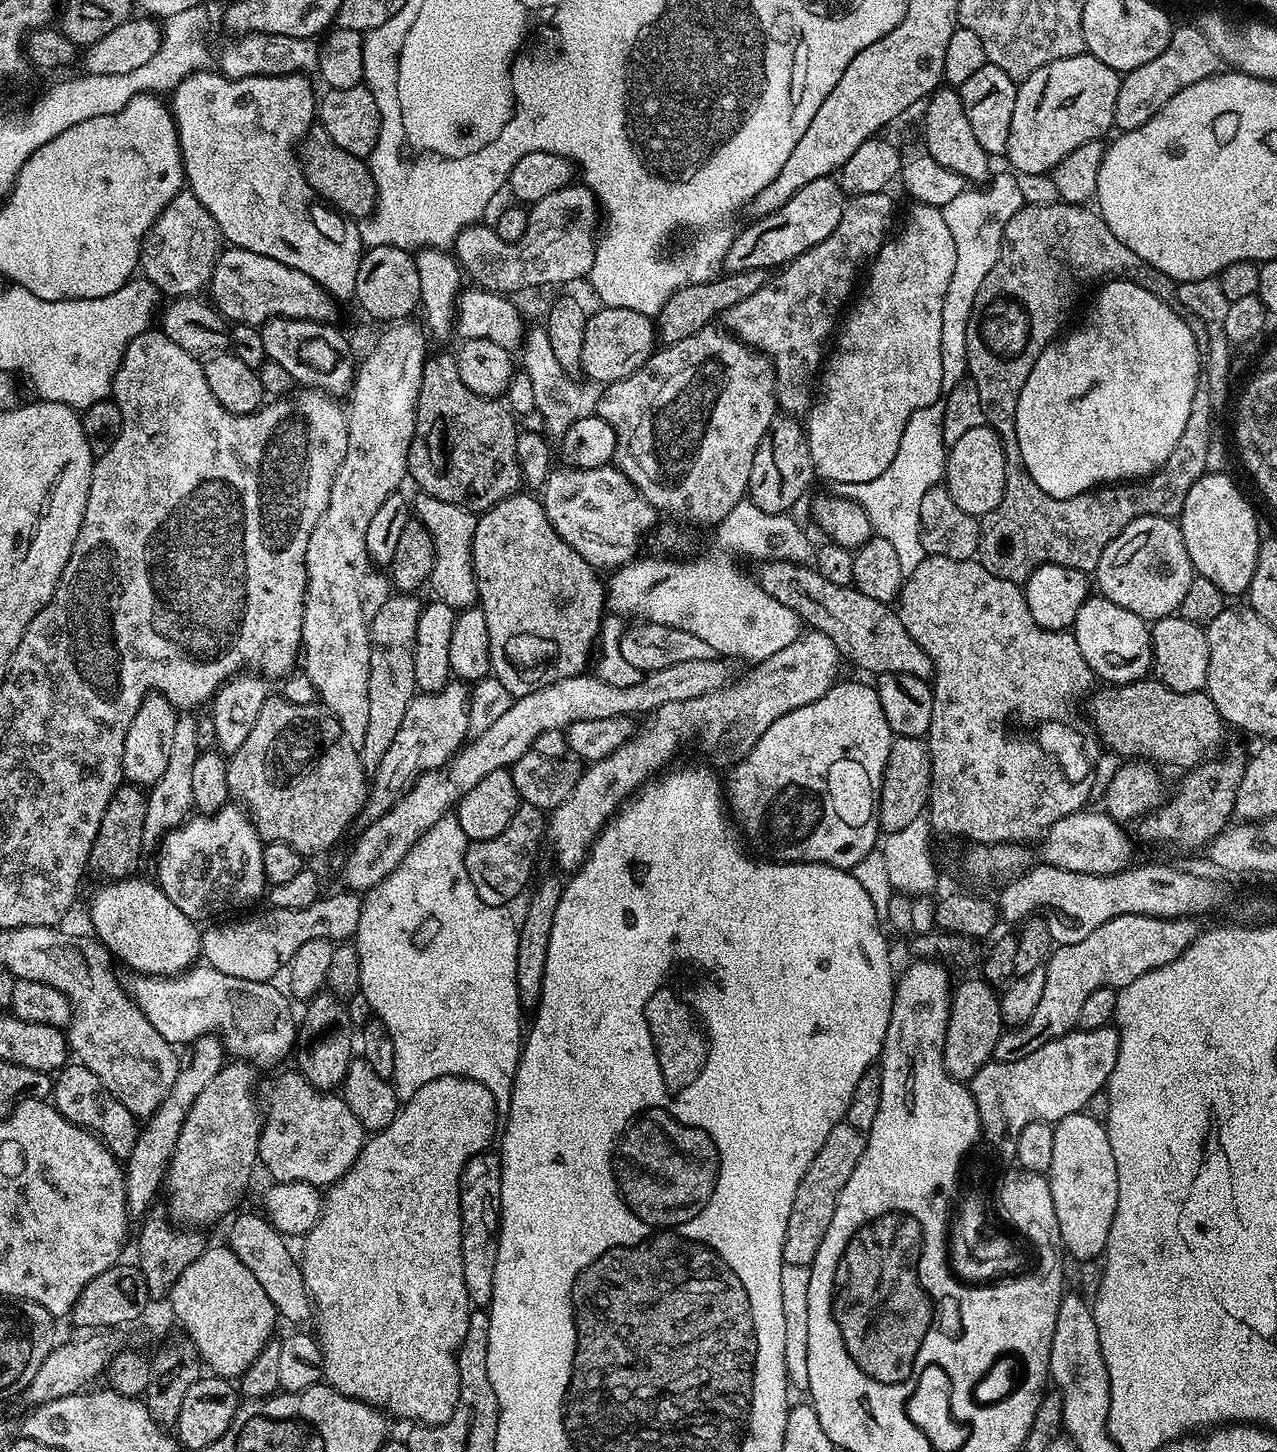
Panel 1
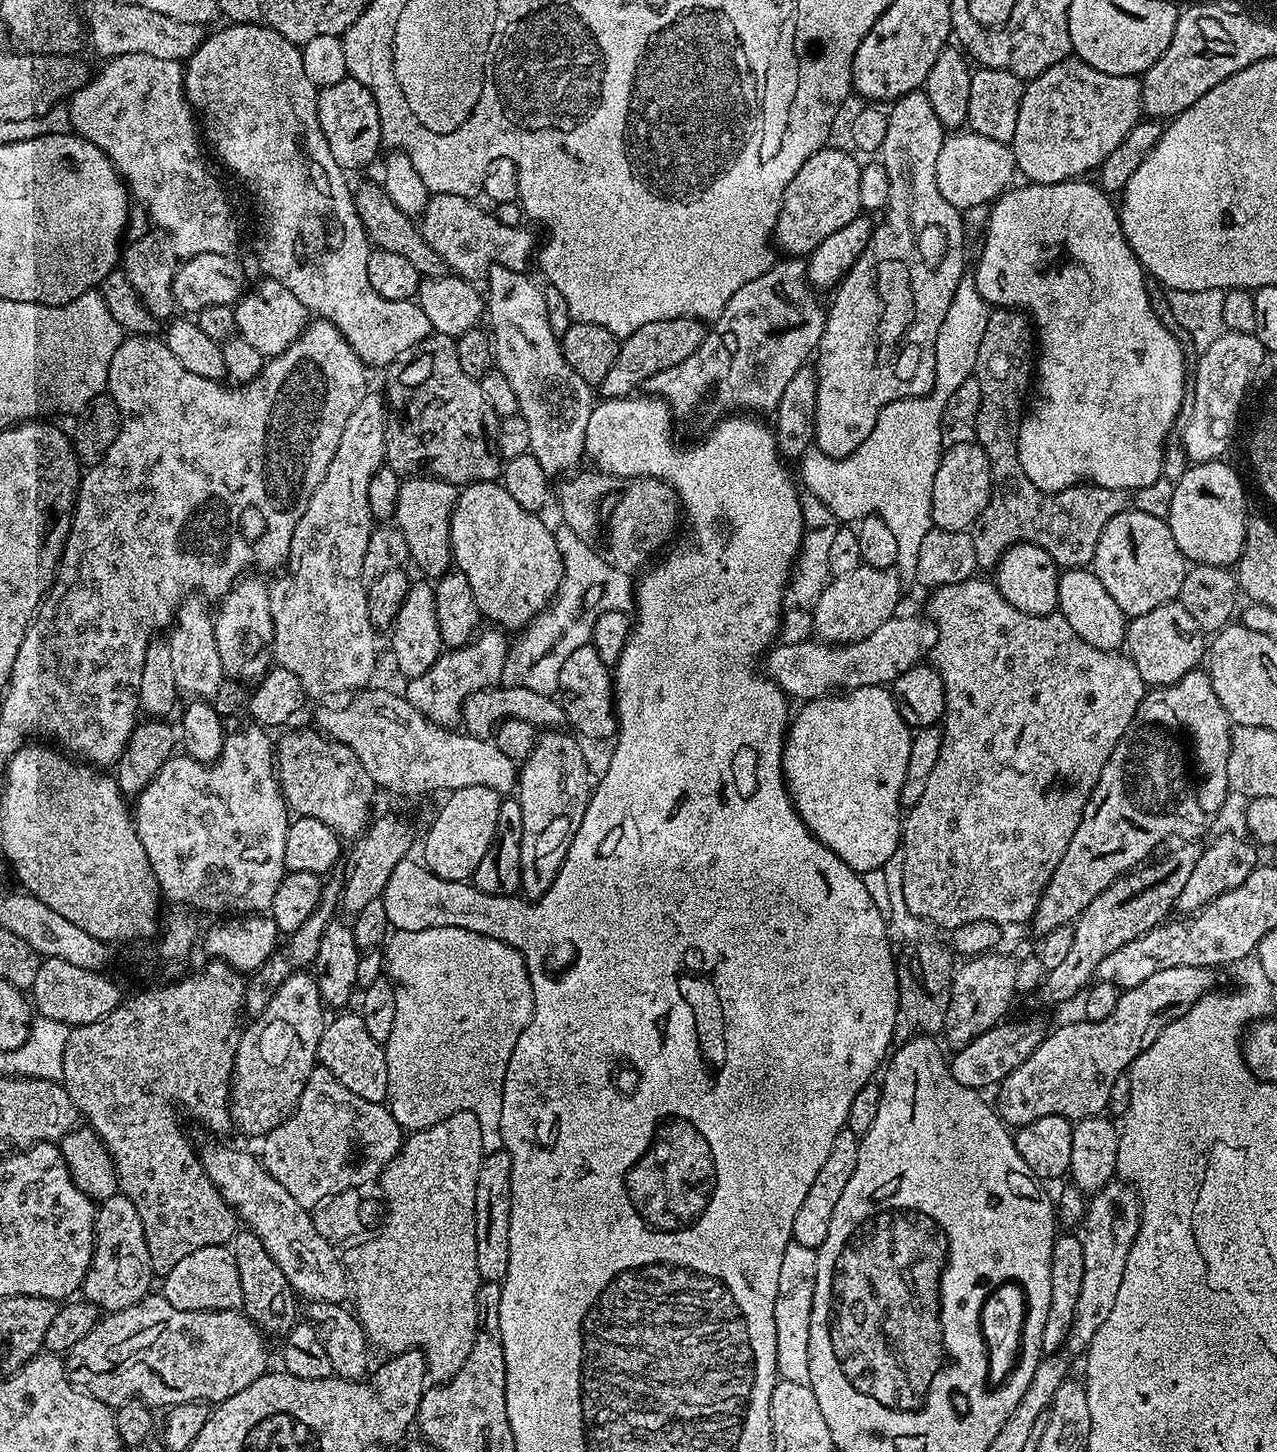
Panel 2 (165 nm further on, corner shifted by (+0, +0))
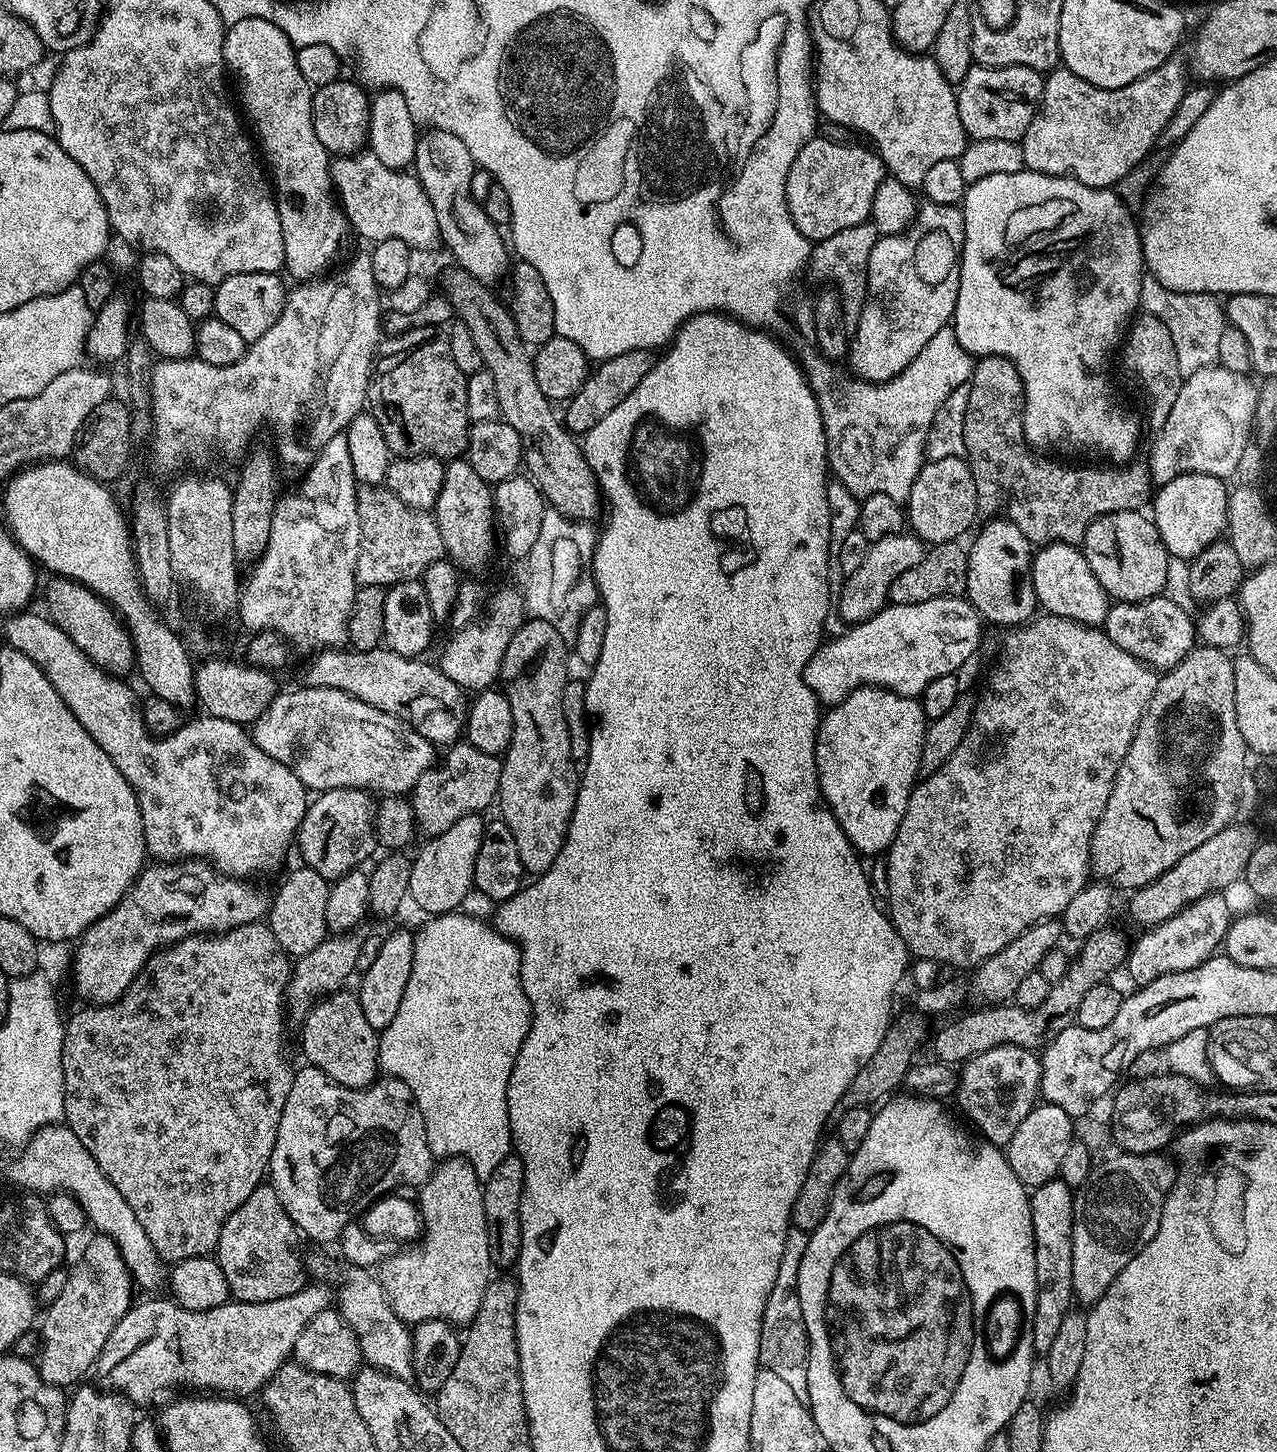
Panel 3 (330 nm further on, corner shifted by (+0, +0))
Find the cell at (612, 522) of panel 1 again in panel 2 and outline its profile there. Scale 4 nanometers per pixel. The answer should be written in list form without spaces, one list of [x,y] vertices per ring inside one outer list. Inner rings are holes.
[[[494,264],[489,268],[486,277],[486,283],[488,283],[486,320],[492,323],[490,335],[496,346],[495,367],[499,368],[502,374],[506,374],[518,398],[519,414],[526,420],[527,427],[530,429],[528,451],[534,458],[538,458],[538,462],[542,462],[542,470],[546,470],[549,477],[556,478],[559,472],[568,474],[579,469],[580,459],[582,461],[585,459],[584,443],[590,414],[594,407],[594,399],[592,400],[594,388],[582,378],[578,378],[570,362],[566,362],[564,351],[560,348],[560,337],[554,334],[554,330],[550,330],[544,288],[536,285],[528,275],[527,271],[510,270],[503,264]]]

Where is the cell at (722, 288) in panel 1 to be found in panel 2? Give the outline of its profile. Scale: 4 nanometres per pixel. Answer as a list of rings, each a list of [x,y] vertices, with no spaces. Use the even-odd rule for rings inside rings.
[[[686,318],[663,319],[662,322],[650,322],[641,329],[623,337],[620,343],[618,358],[600,385],[599,395],[603,399],[627,399],[631,397],[645,381],[684,362],[686,358],[698,350],[698,346],[705,341],[708,333],[707,325],[700,320]]]

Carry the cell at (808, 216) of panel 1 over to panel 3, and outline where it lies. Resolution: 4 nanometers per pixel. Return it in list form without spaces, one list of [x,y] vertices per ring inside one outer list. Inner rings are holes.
[[[813,138],[794,158],[790,174],[786,174],[786,202],[794,226],[808,240],[825,240],[830,234],[838,234],[838,230],[846,230],[846,226],[858,226],[871,217],[874,194],[885,178],[886,169],[879,155],[868,148]]]

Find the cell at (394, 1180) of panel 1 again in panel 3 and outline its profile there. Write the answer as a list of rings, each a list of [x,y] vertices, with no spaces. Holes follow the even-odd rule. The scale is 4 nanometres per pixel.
[[[449,1156],[433,1167],[432,1175],[419,1185],[418,1192],[423,1231],[415,1243],[397,1250],[379,1265],[378,1279],[405,1324],[445,1320],[453,1326],[467,1326],[478,1314],[482,1294],[486,1294],[486,1286],[494,1279],[483,1183],[470,1161]]]

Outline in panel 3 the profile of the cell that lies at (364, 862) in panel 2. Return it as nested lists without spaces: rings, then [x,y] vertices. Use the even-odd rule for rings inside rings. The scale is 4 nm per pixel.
[[[457,742],[447,749],[448,752],[439,757],[437,763],[418,778],[418,782],[410,793],[412,809],[416,815],[416,823],[425,837],[441,836],[458,818],[475,816],[483,813],[483,808],[493,807],[500,790],[503,759],[494,754],[486,754],[473,744]]]

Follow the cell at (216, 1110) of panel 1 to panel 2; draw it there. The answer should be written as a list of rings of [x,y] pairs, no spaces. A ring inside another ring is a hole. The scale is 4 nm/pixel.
[[[295,972],[278,986],[266,1010],[240,1034],[232,1067],[232,1124],[248,1136],[263,1138],[281,1128],[298,1106],[310,1074],[318,1066],[318,1042],[324,1033],[326,1005],[318,994],[315,975]]]

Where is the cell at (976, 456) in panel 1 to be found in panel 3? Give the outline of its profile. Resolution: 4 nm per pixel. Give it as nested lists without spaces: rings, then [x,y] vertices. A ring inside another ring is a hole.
[[[964,456],[928,460],[920,467],[914,486],[906,501],[906,524],[925,545],[945,544],[951,540],[959,541],[960,535],[978,517],[976,491],[972,471]]]

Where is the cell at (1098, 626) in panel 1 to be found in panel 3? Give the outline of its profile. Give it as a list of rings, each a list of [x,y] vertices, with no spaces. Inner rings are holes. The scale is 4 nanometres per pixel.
[[[1046,544],[1033,555],[1032,581],[1036,603],[1045,613],[1074,620],[1077,624],[1103,625],[1110,597],[1094,578],[1083,551],[1074,544]]]

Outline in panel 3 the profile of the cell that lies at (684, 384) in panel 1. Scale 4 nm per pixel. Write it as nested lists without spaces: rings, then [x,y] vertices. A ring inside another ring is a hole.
[[[871,222],[858,226],[846,226],[846,230],[838,230],[838,234],[830,234],[830,238],[815,241],[810,272],[820,280],[826,280],[831,287],[840,293],[840,301],[844,304],[844,312],[849,321],[859,320],[864,303],[868,301],[868,267],[870,252],[880,241],[881,234]]]

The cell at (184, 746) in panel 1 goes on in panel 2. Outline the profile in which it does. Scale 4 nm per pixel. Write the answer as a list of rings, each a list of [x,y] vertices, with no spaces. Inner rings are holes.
[[[193,594],[185,598],[176,610],[174,623],[170,628],[172,636],[167,637],[167,642],[170,646],[177,693],[184,695],[185,692],[185,697],[211,701],[212,696],[218,694],[218,686],[222,686],[226,677],[222,670],[222,658],[218,658],[218,642],[214,638],[214,616],[211,611],[208,613],[207,603],[209,604],[209,601],[200,594]]]

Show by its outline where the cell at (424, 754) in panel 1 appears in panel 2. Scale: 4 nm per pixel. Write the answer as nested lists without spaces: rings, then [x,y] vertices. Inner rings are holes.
[[[500,630],[481,631],[476,639],[461,648],[449,648],[441,651],[438,662],[422,674],[422,678],[407,681],[402,695],[420,711],[431,724],[449,730],[461,723],[464,714],[464,703],[470,694],[482,692],[486,688],[495,688],[500,684],[502,666],[506,666],[506,658],[510,647],[505,633]]]

